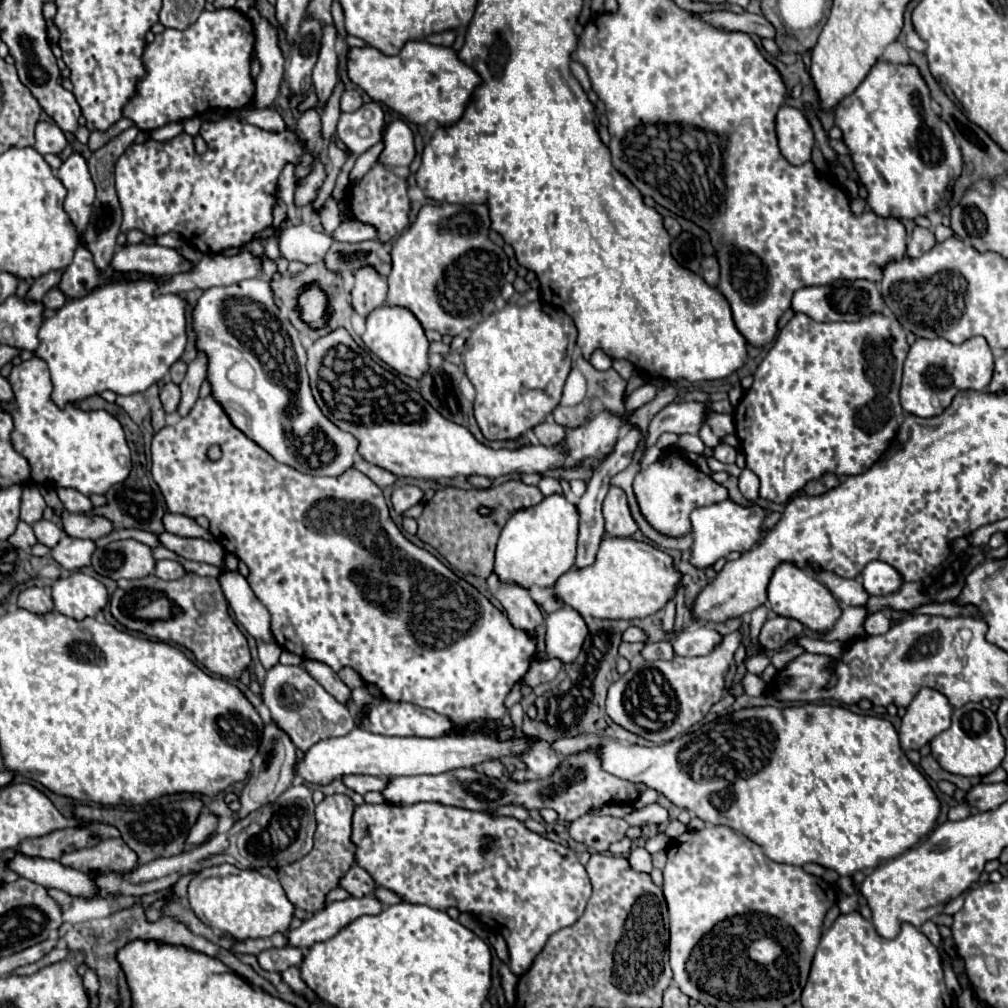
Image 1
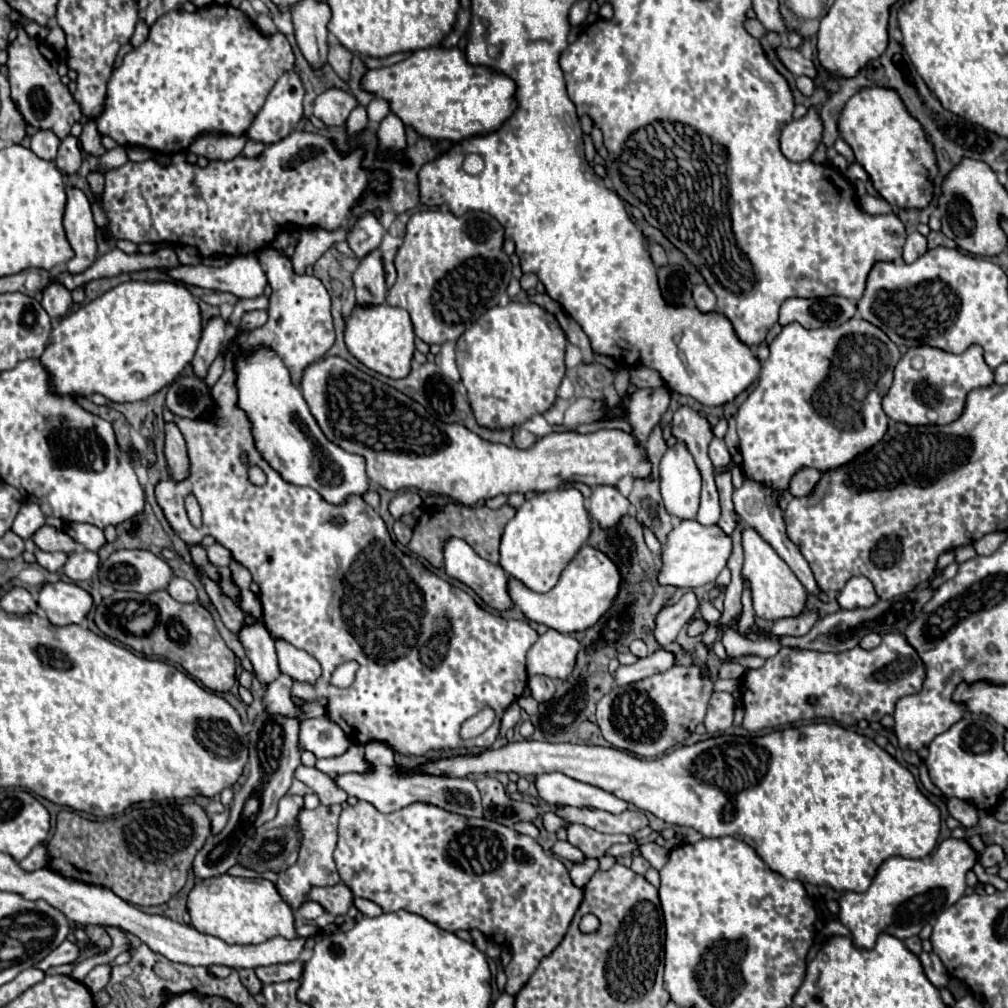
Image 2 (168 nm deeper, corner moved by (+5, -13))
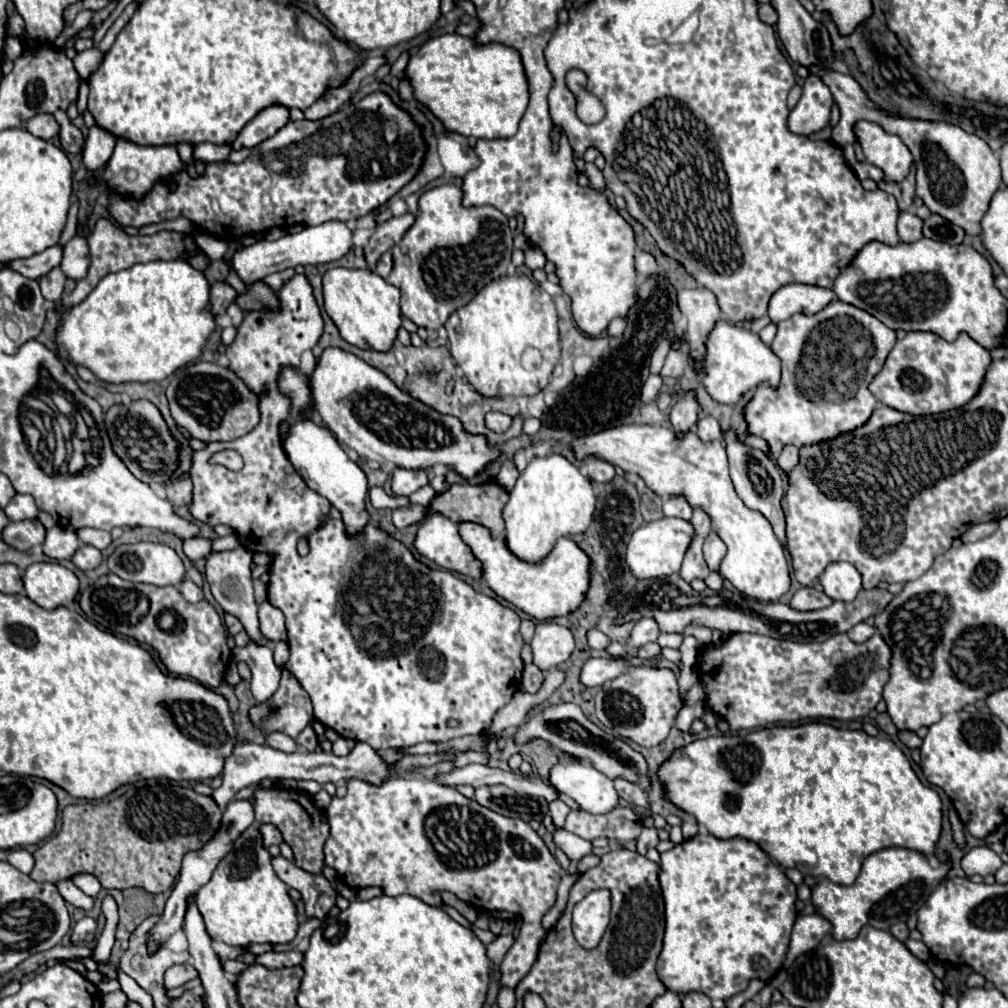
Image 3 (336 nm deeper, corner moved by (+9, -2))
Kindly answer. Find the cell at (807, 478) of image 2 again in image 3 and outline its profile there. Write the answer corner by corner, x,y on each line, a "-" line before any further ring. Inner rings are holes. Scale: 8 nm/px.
792,444
784,446
782,452
780,452
780,456
778,456
778,460
776,460
776,464
778,464
786,474
796,466
796,462
798,462
798,448
792,446

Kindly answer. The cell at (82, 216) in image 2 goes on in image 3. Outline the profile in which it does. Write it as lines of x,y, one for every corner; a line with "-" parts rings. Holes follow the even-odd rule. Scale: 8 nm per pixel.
74,236
66,246
64,246
64,258
62,258
62,272
72,278
72,280
82,280
88,274
88,244
82,236

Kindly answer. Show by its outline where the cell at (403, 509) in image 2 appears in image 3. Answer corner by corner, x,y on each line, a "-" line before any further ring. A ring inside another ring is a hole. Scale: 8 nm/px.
396,468
392,476
392,490
398,496
410,496
418,488
428,484
428,476
424,470
408,470
408,468

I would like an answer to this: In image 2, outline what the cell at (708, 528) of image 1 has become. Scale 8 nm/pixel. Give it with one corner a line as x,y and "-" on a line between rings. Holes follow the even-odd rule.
696,519
692,521
678,521
668,535
666,545
662,547
662,565
658,581
662,585
674,587
702,587
706,583
714,583
718,573
726,567
732,555
732,537
726,535
718,525
702,525

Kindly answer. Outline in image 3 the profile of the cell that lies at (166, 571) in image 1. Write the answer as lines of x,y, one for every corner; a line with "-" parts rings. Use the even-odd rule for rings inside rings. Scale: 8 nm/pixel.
186,578
186,580
180,584
180,592
182,592
182,596
184,596
188,602
200,602
200,600
204,600
202,588
198,588
190,578

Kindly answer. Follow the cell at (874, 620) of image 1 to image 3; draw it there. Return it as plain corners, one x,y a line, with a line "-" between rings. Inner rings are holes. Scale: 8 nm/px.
862,622
862,624
852,626
852,628
848,630
848,636
850,636
850,640
852,640
852,642
858,642
858,644
860,644
860,642
866,642
874,632
876,632
876,628
874,628
874,626
868,626
868,624
864,624
864,622

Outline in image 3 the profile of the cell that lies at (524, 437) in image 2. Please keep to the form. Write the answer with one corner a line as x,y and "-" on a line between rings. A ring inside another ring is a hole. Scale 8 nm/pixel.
488,412
488,414
484,416
484,424
486,424
486,428
492,430
492,432
504,432
504,430
510,428
512,418
506,416
506,414
500,414
500,412

